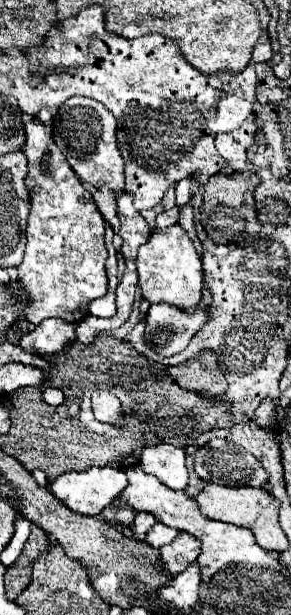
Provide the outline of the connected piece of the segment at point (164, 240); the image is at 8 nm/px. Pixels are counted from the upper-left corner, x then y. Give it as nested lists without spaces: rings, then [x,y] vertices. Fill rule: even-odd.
[[[180,224],[156,230],[138,252],[138,278],[142,296],[150,302],[166,302],[178,308],[194,310],[202,298],[202,260]]]

